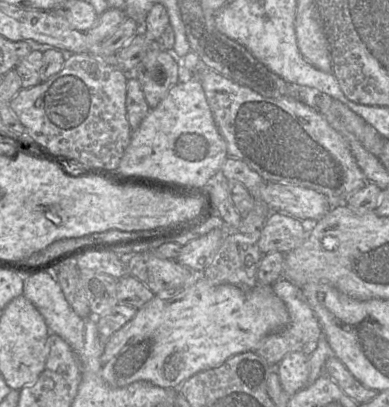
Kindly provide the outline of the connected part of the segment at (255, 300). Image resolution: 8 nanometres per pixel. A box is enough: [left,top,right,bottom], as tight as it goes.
[101,276,289,390]

